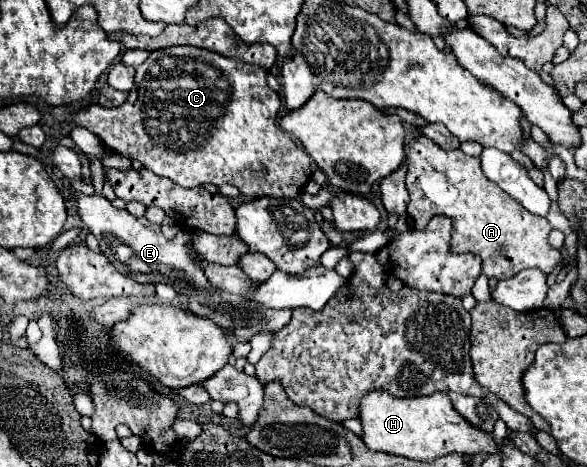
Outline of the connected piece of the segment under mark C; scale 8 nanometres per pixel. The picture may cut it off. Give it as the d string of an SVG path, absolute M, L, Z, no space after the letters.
M170 46L150 52L148 60L136 68L134 88L122 106L100 112L100 104L92 104L68 116L66 122L70 126L90 130L108 150L130 160L138 160L150 172L170 178L184 188L232 184L250 198L298 198L306 182L312 178L316 164L294 142L294 138L278 126L282 100L268 86L268 74L270 72L266 68L258 68L204 48Z

